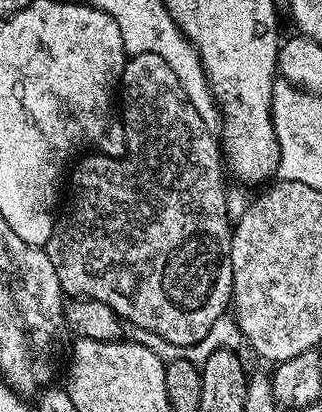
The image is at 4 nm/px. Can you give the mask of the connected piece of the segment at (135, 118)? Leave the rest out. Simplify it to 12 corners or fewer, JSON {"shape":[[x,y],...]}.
{"shape":[[127,61],[126,152],[44,251],[70,296],[192,348],[234,293],[211,127]]}

